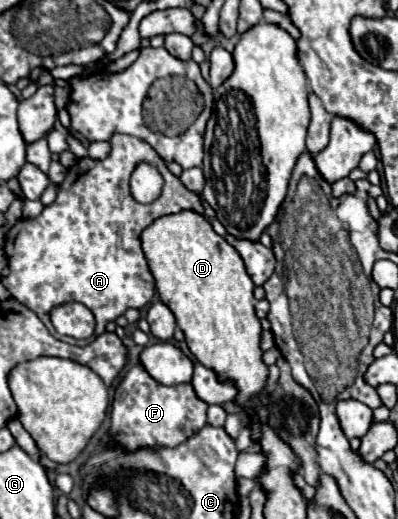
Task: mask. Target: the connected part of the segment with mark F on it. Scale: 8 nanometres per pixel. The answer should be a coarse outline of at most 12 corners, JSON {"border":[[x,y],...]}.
{"border":[[134,365],[108,437],[124,451],[178,447],[206,425],[190,383]]}

